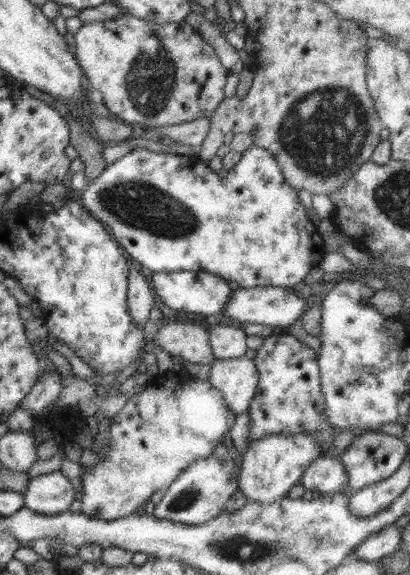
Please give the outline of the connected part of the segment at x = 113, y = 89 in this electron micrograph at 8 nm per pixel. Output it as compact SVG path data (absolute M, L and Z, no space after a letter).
M133 16L83 24L75 34L75 53L89 85L103 93L107 109L126 124L139 124L147 129L173 126L190 120L210 117L226 97L224 87L229 71L221 64L213 48L189 23L153 23Z

